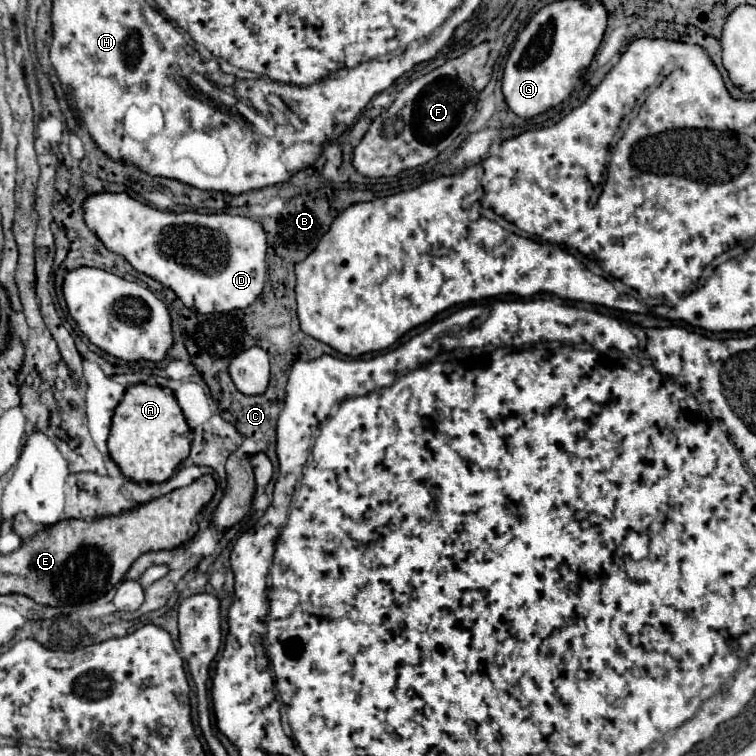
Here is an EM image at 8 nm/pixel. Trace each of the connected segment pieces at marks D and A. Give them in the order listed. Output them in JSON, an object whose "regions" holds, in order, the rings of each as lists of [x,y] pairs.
{"regions":[[[[96,192],[82,202],[86,226],[102,240],[102,244],[130,262],[136,272],[142,272],[162,286],[168,286],[176,296],[200,314],[230,312],[248,308],[260,294],[266,278],[266,234],[264,228],[248,216],[198,214],[198,212],[162,212],[128,196],[126,192]]],[[[134,384],[126,390],[124,400],[116,406],[108,450],[124,476],[134,482],[166,482],[176,466],[190,454],[190,426],[174,398],[160,386]]]]}

